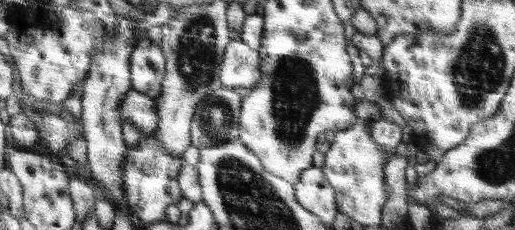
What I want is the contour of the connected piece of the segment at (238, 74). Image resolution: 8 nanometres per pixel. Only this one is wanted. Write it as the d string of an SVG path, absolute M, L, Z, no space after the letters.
M239 37L231 40L225 49L219 71L219 80L223 87L235 88L239 96L249 94L261 76L260 55L251 49Z

